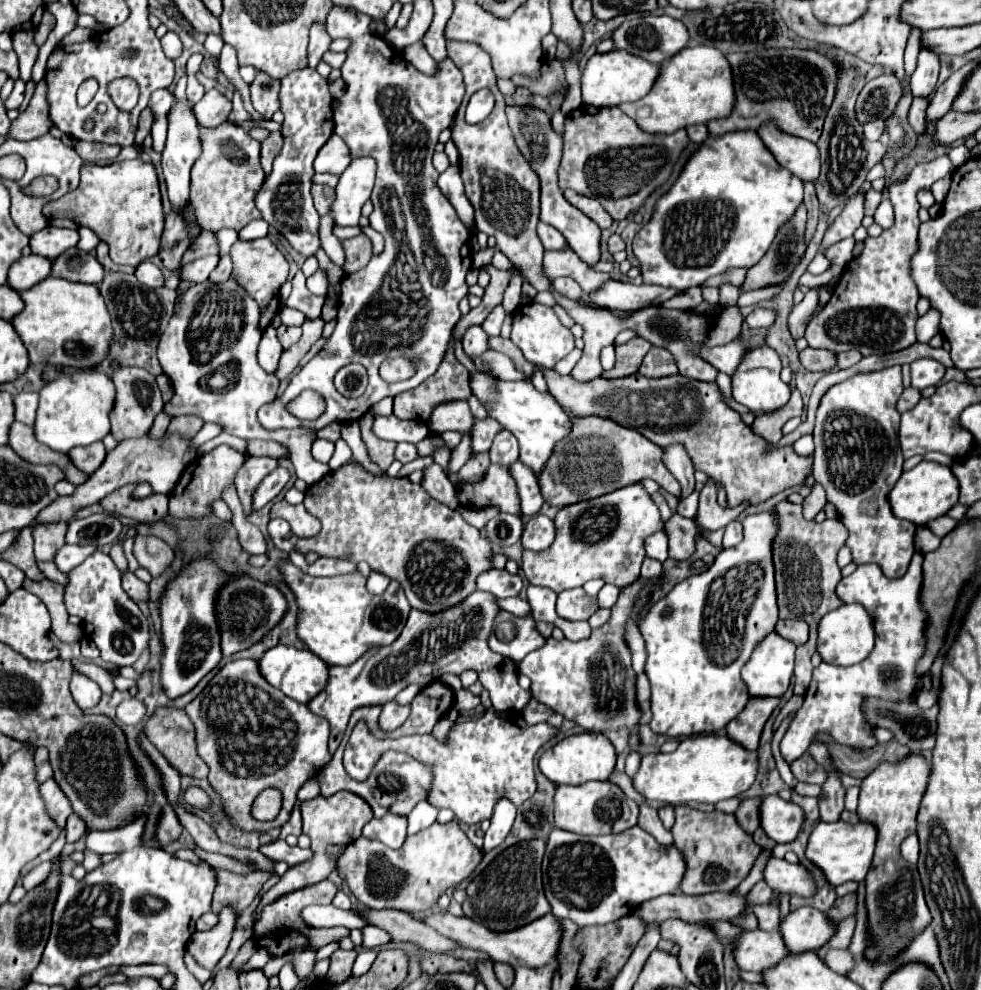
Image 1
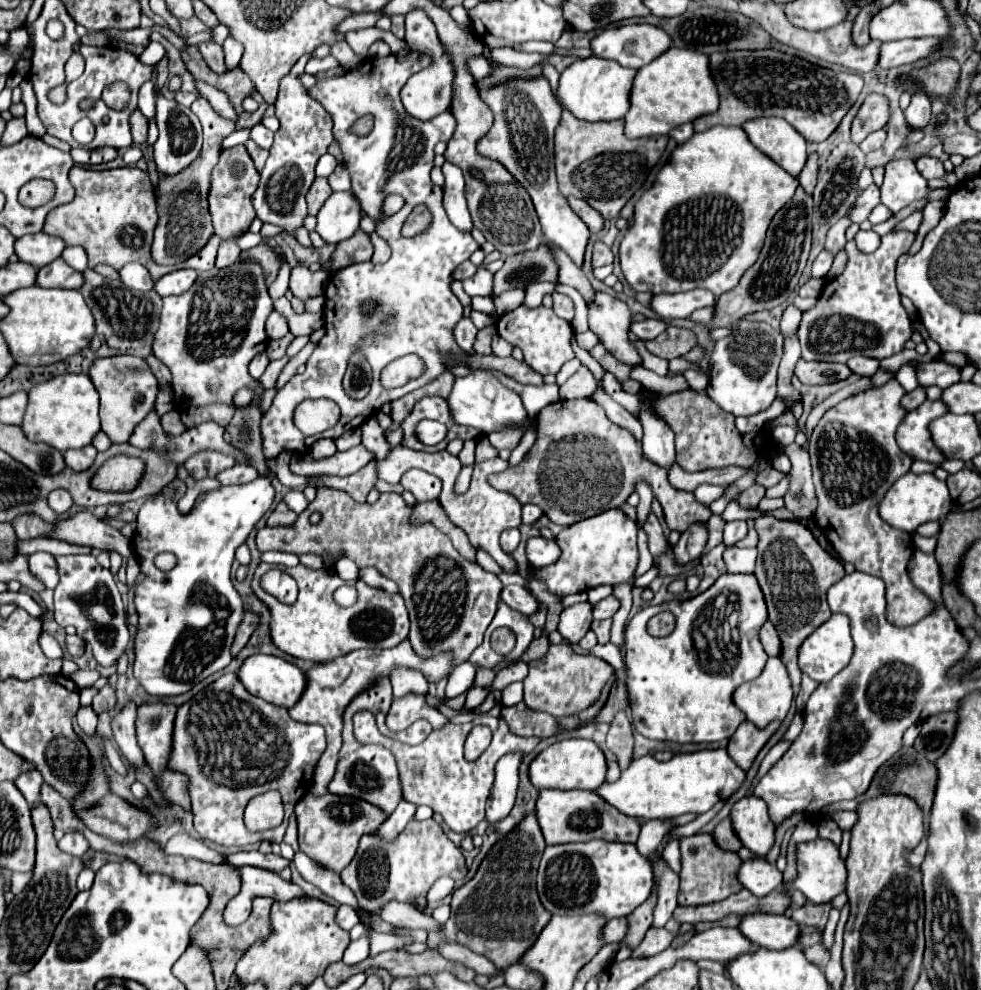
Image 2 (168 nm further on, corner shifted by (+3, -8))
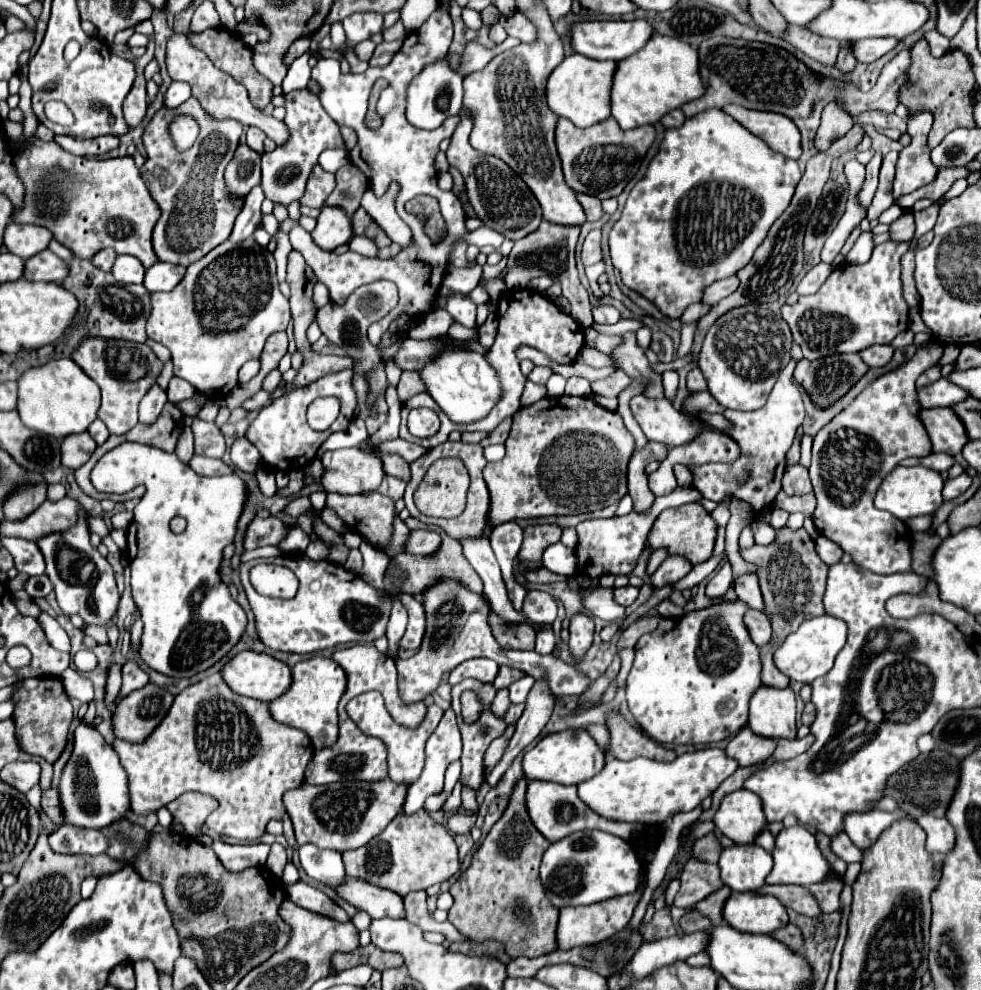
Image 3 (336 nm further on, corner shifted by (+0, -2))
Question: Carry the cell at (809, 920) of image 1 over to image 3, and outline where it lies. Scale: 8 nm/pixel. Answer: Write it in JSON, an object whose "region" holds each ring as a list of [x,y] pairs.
{"region":[[[744,891],[744,893],[730,893],[730,897],[724,903],[722,909],[724,921],[744,933],[772,933],[774,929],[788,923],[788,913],[784,905],[774,895],[760,895],[756,891]]]}

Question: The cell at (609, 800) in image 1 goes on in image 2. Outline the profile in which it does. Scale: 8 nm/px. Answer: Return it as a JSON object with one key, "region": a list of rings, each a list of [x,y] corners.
{"region":[[[541,789],[539,799],[537,799],[537,819],[539,819],[547,845],[593,841],[593,839],[635,843],[639,837],[639,829],[641,829],[637,821],[617,811],[613,805],[603,801],[595,791]]]}

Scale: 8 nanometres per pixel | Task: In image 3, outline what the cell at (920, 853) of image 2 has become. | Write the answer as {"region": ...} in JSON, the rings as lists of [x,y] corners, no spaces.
{"region":[[[922,815],[918,819],[920,827],[926,831],[926,847],[930,853],[942,853],[948,855],[956,845],[956,833],[954,827],[948,823],[948,819],[938,819],[932,815]]]}

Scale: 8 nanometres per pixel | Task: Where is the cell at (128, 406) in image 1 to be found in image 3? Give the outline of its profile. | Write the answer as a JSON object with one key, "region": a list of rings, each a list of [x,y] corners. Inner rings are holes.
{"region":[[[86,337],[72,353],[72,361],[80,365],[80,369],[100,387],[102,403],[98,409],[98,419],[102,419],[110,433],[124,435],[138,423],[138,403],[156,383],[156,377],[162,371],[162,361],[154,355],[154,351],[146,343],[122,341],[122,339],[102,339],[102,337]],[[130,375],[144,375],[136,381]]]}

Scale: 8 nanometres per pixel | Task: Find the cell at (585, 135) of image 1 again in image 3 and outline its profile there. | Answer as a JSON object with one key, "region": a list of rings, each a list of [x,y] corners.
{"region":[[[610,117],[588,129],[578,129],[568,119],[558,119],[556,125],[556,147],[562,159],[564,179],[576,193],[596,195],[598,199],[618,197],[626,183],[636,175],[642,157],[650,149],[656,133],[652,125],[642,125],[630,131],[622,131],[620,125]]]}

